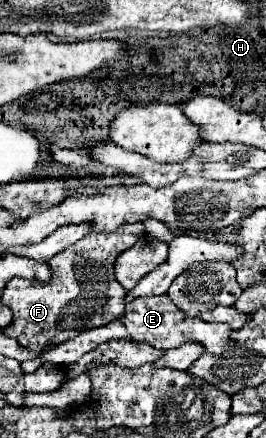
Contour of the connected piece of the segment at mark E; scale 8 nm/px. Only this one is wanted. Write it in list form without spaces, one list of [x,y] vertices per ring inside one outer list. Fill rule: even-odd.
[[[167,294],[161,296],[139,296],[131,302],[127,302],[125,316],[121,322],[127,326],[131,338],[135,342],[147,342],[159,350],[169,350],[169,348],[179,348],[185,342],[201,342],[209,354],[221,356],[229,354],[235,350],[235,340],[231,340],[231,326],[229,324],[211,324],[203,322],[199,318],[189,318],[185,316]]]

